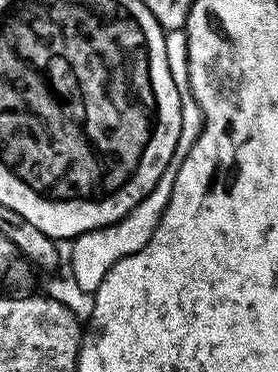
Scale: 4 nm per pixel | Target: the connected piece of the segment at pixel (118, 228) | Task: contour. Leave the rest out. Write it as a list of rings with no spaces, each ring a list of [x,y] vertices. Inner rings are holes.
[[[184,30],[168,32],[165,44],[167,45],[167,69],[171,69],[171,81],[175,81],[181,98],[179,141],[175,145],[175,153],[171,157],[167,169],[163,169],[163,177],[159,177],[159,181],[155,181],[155,189],[151,189],[151,193],[147,193],[147,197],[143,201],[139,201],[139,205],[135,205],[135,209],[131,209],[131,213],[127,217],[123,217],[110,227],[100,227],[94,231],[88,231],[72,240],[73,271],[71,271],[71,277],[84,291],[97,291],[103,277],[107,277],[107,273],[116,263],[123,261],[123,257],[131,257],[131,253],[139,253],[139,249],[143,249],[143,245],[147,245],[147,241],[151,241],[151,233],[155,233],[155,225],[159,225],[159,217],[163,217],[163,209],[167,209],[167,201],[171,201],[171,189],[175,177],[179,173],[179,165],[183,165],[187,153],[191,153],[191,145],[195,145],[195,141],[201,136],[201,110],[195,97],[189,92],[187,37]]]

